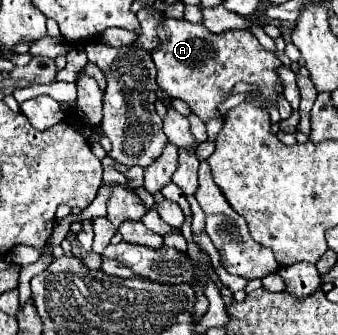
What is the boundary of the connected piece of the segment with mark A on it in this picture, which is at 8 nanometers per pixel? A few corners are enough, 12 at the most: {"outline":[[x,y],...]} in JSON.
{"outline":[[165,17],[157,85],[201,119],[239,81],[267,109],[281,61],[251,31]]}

